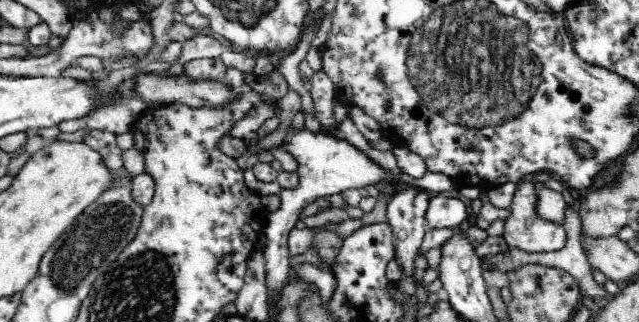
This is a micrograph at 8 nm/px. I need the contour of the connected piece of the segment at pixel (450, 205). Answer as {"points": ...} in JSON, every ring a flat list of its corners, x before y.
{"points":[[447,194,434,196,427,212,427,228,463,227,468,219,468,205]]}

